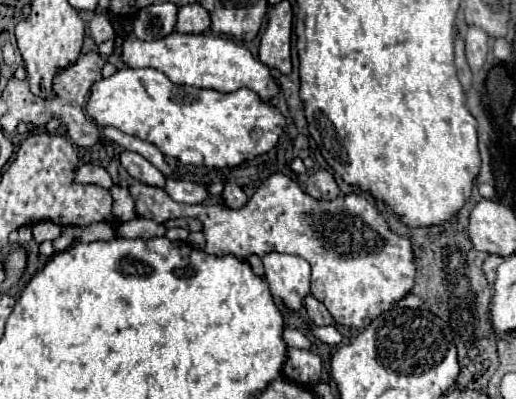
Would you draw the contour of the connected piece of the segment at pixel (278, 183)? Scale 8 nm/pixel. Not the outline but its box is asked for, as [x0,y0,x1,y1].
[130,173,416,329]

